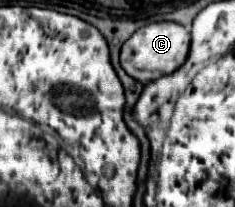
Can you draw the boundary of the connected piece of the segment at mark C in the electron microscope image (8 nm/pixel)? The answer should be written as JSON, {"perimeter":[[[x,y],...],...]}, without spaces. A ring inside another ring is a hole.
{"perimeter":[[[153,22],[139,28],[121,48],[121,66],[125,72],[147,84],[165,74],[173,74],[173,70],[181,68],[189,54],[189,30],[177,22]]]}

